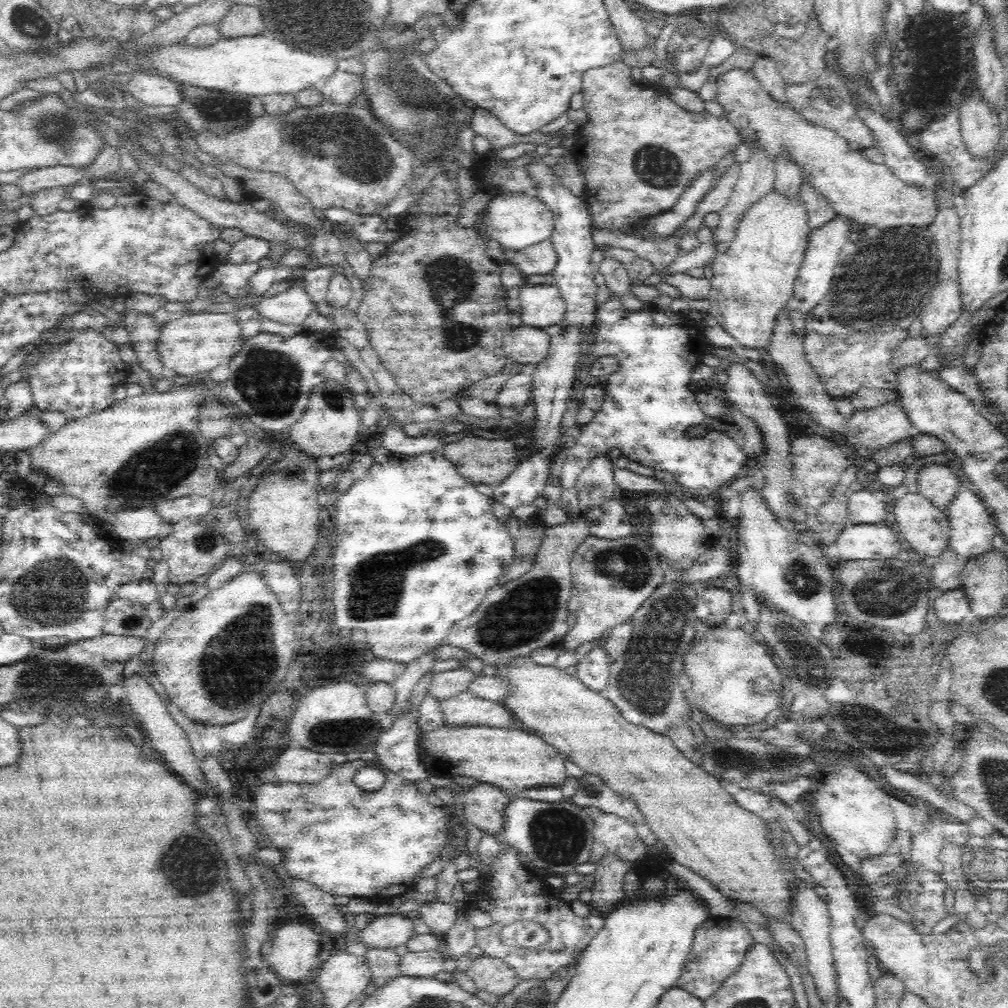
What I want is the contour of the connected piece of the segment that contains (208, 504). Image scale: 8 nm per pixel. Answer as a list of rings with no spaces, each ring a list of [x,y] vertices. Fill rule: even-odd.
[[[198,495],[163,500],[155,506],[162,522],[168,523],[176,523],[183,518],[198,521],[199,518],[207,516],[214,510],[211,508],[215,508],[212,507],[212,496],[202,497]]]

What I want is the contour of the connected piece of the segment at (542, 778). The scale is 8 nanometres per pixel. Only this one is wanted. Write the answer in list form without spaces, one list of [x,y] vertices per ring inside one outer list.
[[[447,724],[440,726],[432,734],[418,734],[421,762],[429,775],[456,778],[464,776],[479,783],[486,783],[500,788],[509,798],[517,797],[533,787],[558,787],[564,785],[569,775],[564,766],[564,756],[552,745],[546,744],[539,736],[518,729],[490,728],[485,726],[462,726],[452,728]]]

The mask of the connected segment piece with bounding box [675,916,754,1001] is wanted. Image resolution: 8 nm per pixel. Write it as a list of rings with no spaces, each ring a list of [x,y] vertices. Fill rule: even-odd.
[[[709,916],[708,920],[696,927],[690,952],[675,986],[702,1001],[708,1000],[738,970],[747,948],[752,943],[754,940],[751,934],[737,918]]]

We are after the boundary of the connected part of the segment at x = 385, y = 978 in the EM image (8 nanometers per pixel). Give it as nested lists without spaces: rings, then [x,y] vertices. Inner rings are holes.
[[[370,949],[365,953],[367,965],[371,970],[371,982],[376,987],[386,984],[389,980],[401,975],[399,962],[401,957],[394,949]]]

